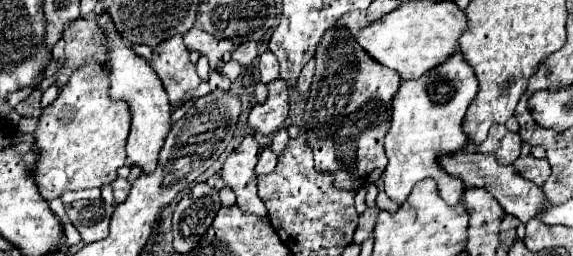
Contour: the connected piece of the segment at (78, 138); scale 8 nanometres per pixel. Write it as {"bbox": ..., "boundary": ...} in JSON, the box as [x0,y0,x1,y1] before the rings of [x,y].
{"bbox":[32,61,130,201],"boundary":[[[90,61],[82,65],[78,71],[72,73],[70,81],[60,89],[56,101],[42,109],[38,119],[38,127],[34,129],[34,147],[38,149],[38,159],[32,169],[32,177],[36,181],[38,193],[52,201],[66,191],[74,189],[90,189],[90,187],[104,187],[116,179],[116,169],[126,163],[126,137],[130,131],[130,111],[128,105],[122,101],[112,101],[108,95],[108,69]]]}

